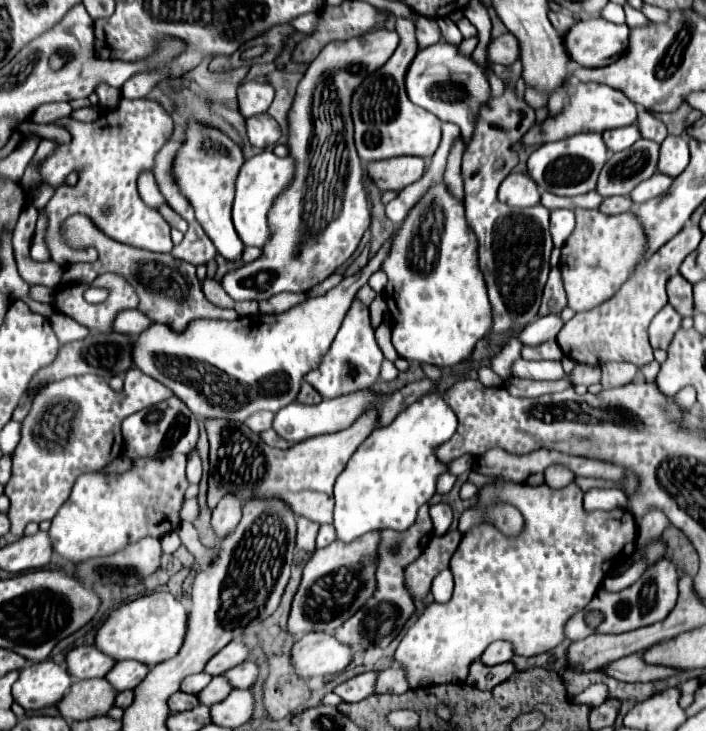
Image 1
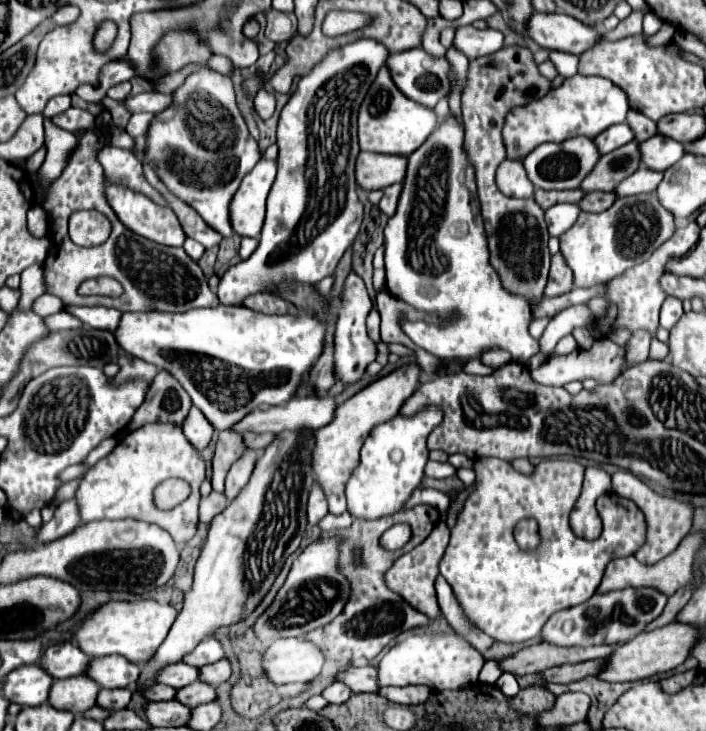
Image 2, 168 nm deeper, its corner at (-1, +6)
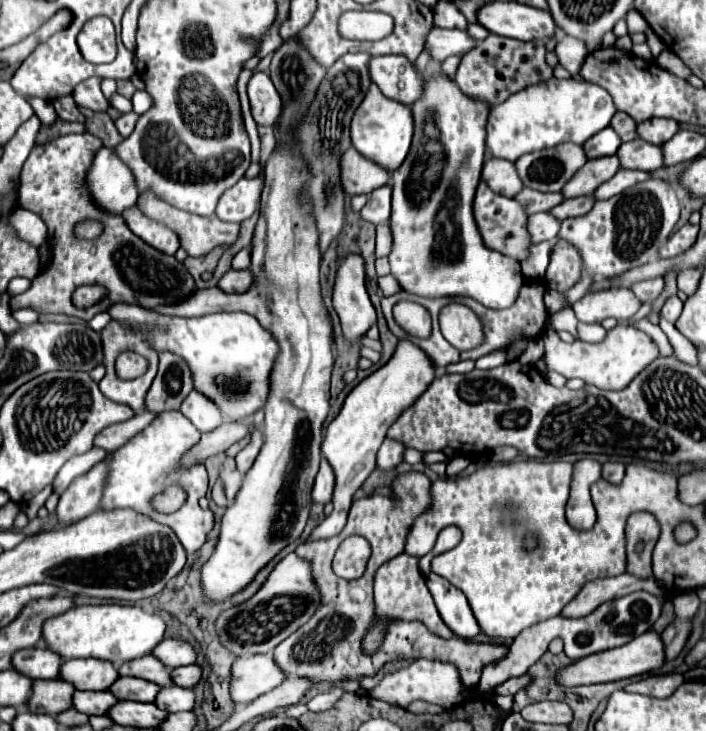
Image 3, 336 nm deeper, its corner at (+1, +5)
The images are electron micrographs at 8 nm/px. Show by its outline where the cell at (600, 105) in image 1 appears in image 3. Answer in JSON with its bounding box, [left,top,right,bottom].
[486,77,616,161]

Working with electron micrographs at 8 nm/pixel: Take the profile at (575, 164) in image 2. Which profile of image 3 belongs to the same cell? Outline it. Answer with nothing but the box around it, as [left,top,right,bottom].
[514,143,586,191]

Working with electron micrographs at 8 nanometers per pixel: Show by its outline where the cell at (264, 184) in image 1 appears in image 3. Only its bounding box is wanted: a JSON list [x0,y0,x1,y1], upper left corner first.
[216,179,264,223]

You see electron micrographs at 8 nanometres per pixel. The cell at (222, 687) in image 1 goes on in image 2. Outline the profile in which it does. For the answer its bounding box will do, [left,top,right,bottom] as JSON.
[176,680,216,708]

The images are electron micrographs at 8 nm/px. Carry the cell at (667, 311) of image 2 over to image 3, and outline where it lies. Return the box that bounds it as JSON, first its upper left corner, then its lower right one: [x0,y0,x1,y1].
[662,295,682,323]

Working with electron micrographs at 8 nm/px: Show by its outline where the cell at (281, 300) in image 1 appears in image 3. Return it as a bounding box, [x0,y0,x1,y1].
[152,37,334,601]

